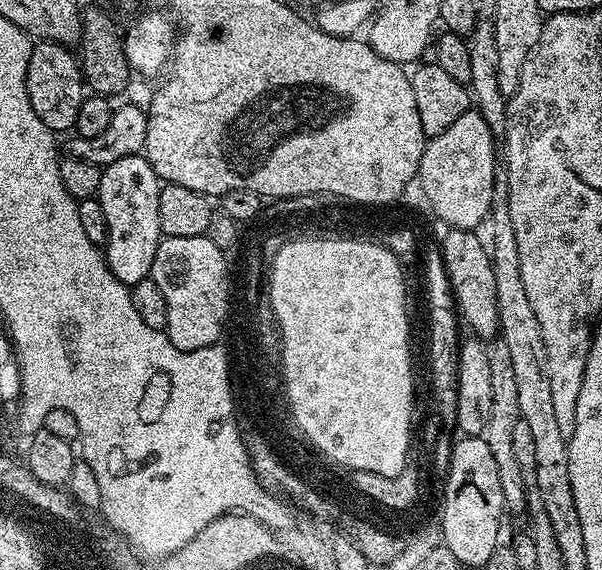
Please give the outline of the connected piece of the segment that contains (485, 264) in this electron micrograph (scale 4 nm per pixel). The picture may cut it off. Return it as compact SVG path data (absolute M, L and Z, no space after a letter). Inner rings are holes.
M447 228L446 234L440 237L440 248L442 250L443 263L446 264L447 277L451 283L451 291L454 293L454 304L457 308L457 316L471 329L475 338L483 342L490 343L499 336L499 325L497 315L497 295L495 272L491 259L484 252L483 245L480 244L476 232L473 229L453 229Z

